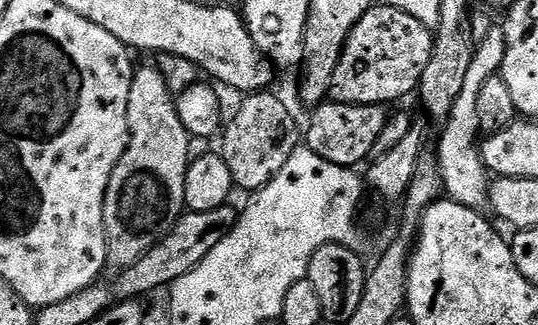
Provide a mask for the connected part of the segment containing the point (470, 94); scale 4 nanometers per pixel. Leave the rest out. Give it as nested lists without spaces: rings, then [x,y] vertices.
[[[496,27],[492,29],[484,38],[479,38],[475,46],[470,67],[466,67],[466,79],[462,79],[462,91],[458,99],[454,99],[454,107],[448,112],[446,120],[443,122],[444,134],[440,137],[440,146],[436,153],[440,156],[438,172],[442,182],[442,189],[451,200],[465,205],[467,209],[483,210],[488,204],[488,187],[490,184],[490,174],[484,168],[480,152],[477,146],[472,145],[472,136],[477,136],[478,126],[478,91],[482,89],[482,83],[490,77],[497,76],[500,64],[504,58],[504,30]]]

